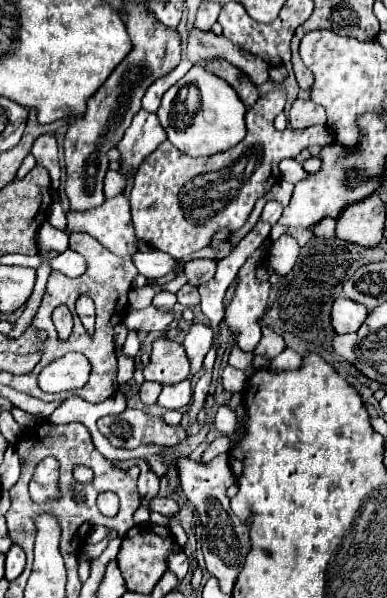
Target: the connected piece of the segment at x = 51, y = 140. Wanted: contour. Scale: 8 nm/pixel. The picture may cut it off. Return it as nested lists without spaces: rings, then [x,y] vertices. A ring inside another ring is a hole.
[[[41,135],[35,145],[33,145],[33,157],[37,161],[37,165],[43,165],[49,169],[51,173],[51,189],[55,197],[55,201],[59,201],[59,161],[57,161],[57,139],[55,135]]]

